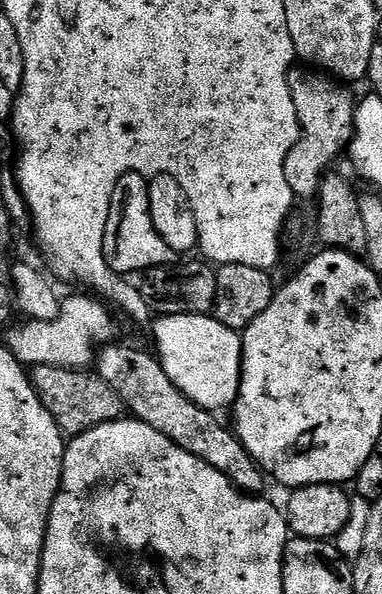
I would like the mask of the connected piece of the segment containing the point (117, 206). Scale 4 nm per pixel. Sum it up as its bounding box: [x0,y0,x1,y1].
[103,174,177,276]

